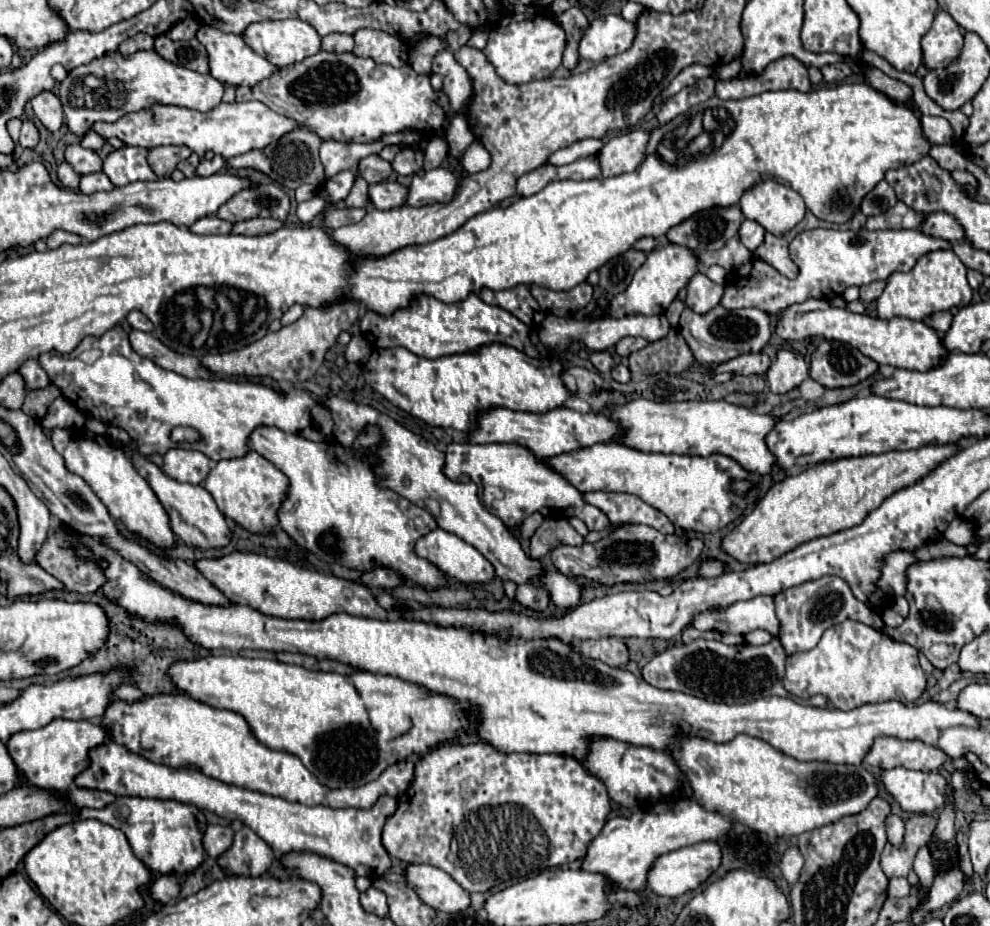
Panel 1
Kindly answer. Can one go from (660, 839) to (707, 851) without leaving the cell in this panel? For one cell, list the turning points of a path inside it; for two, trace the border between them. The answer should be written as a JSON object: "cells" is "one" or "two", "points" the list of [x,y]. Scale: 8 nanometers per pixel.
{"cells":"two","points":[[646,892],[646,876],[658,856],[672,850],[678,850],[678,848],[683,848],[684,846],[697,844],[698,842],[714,841]]}

